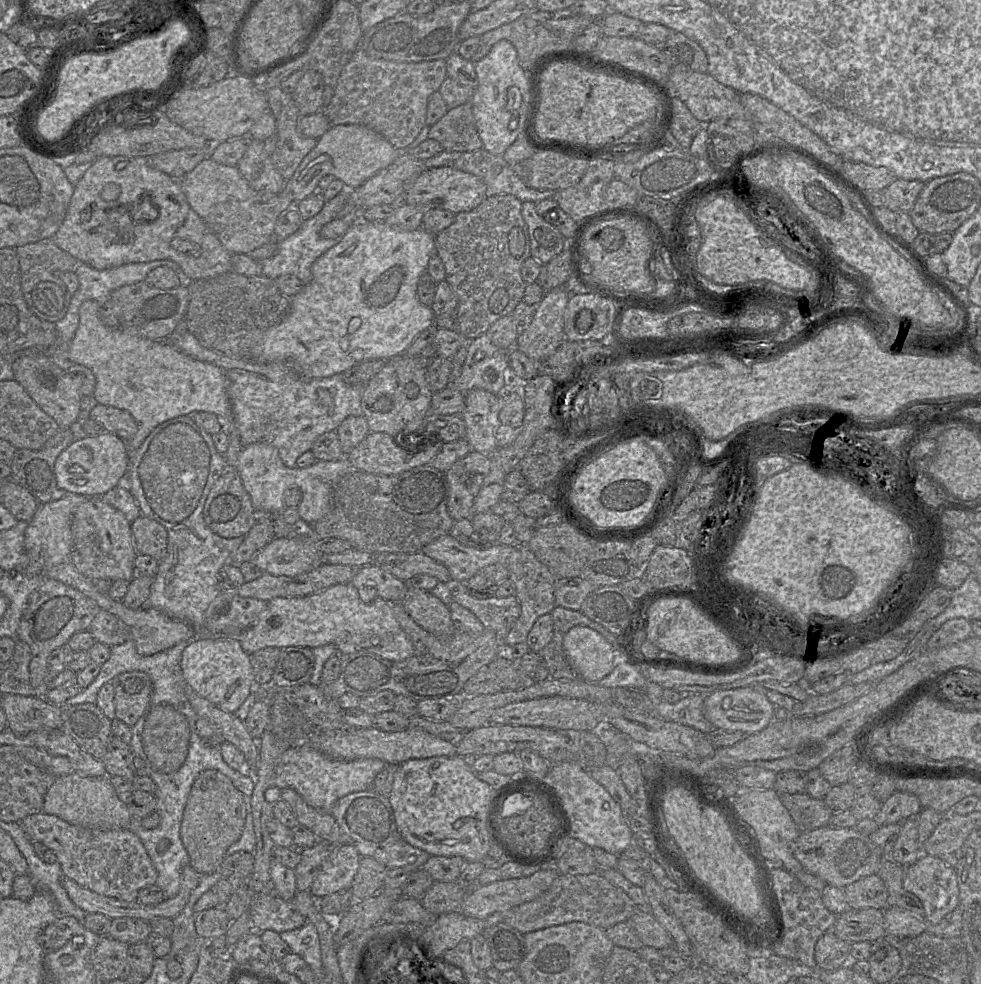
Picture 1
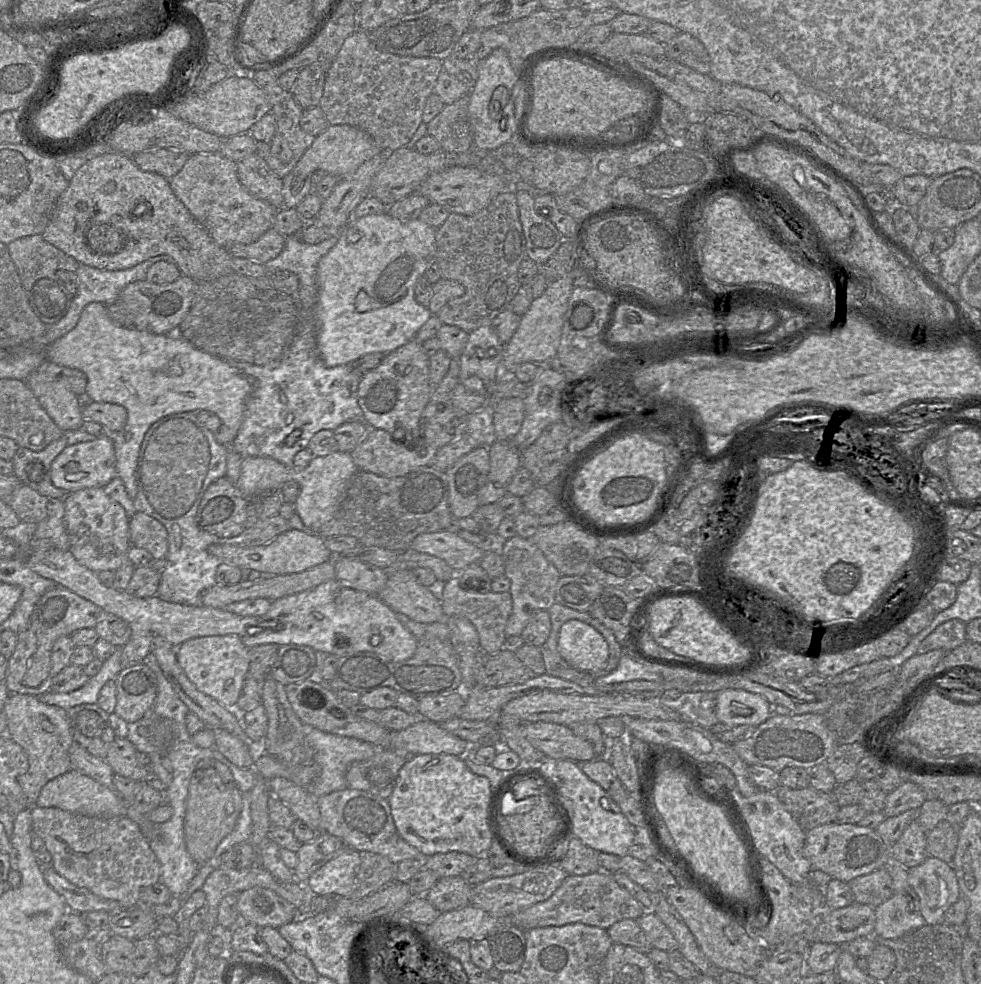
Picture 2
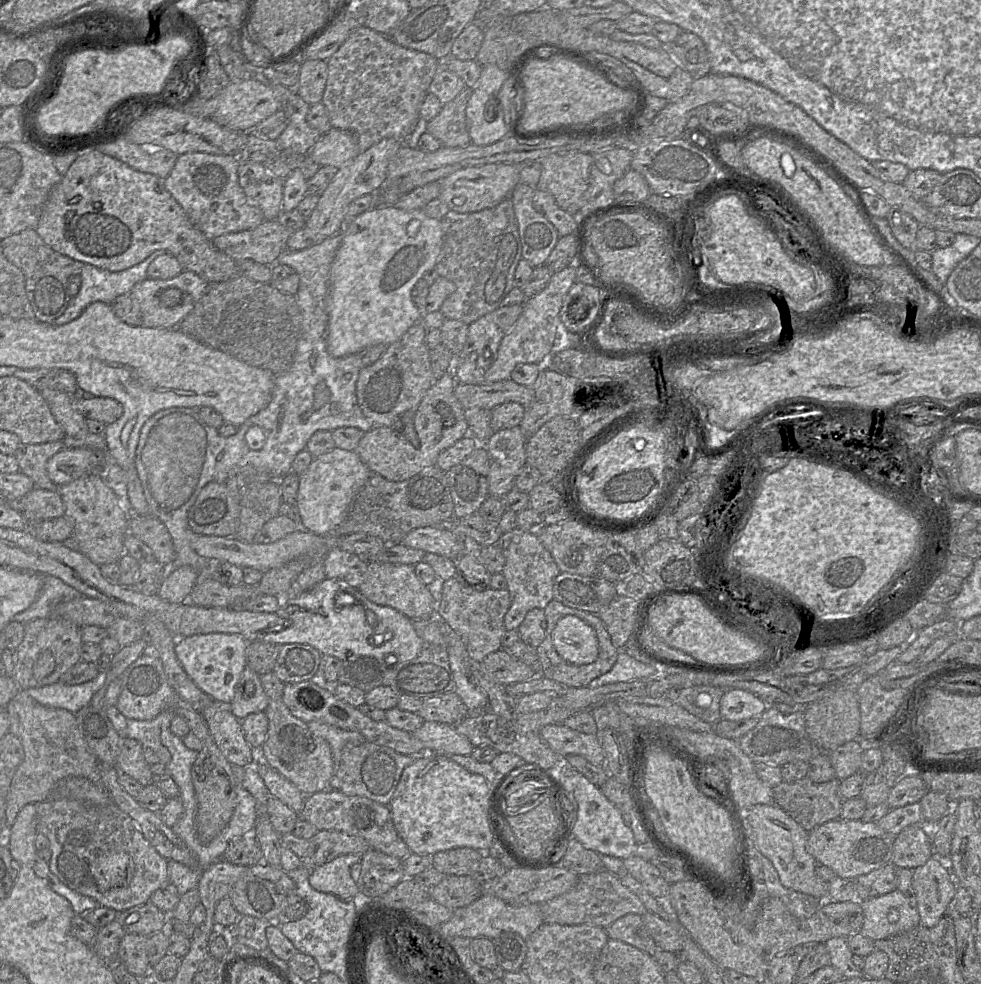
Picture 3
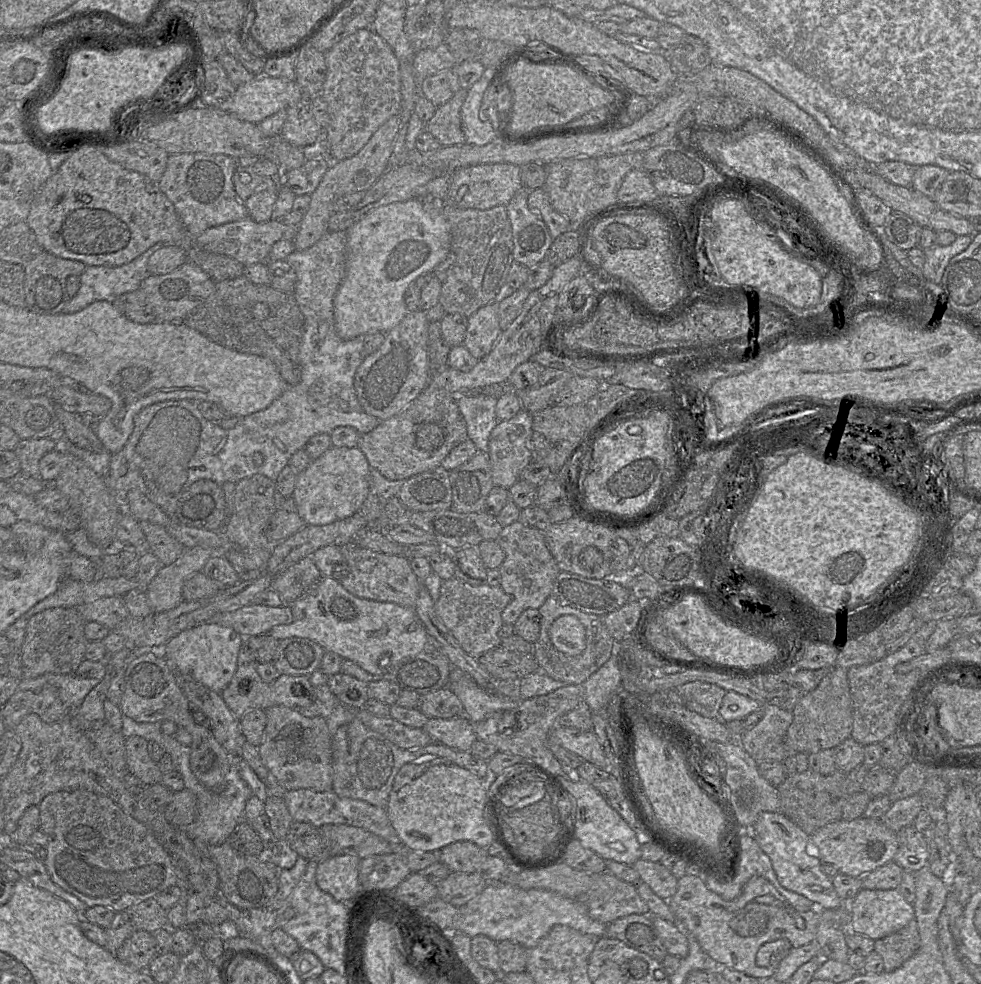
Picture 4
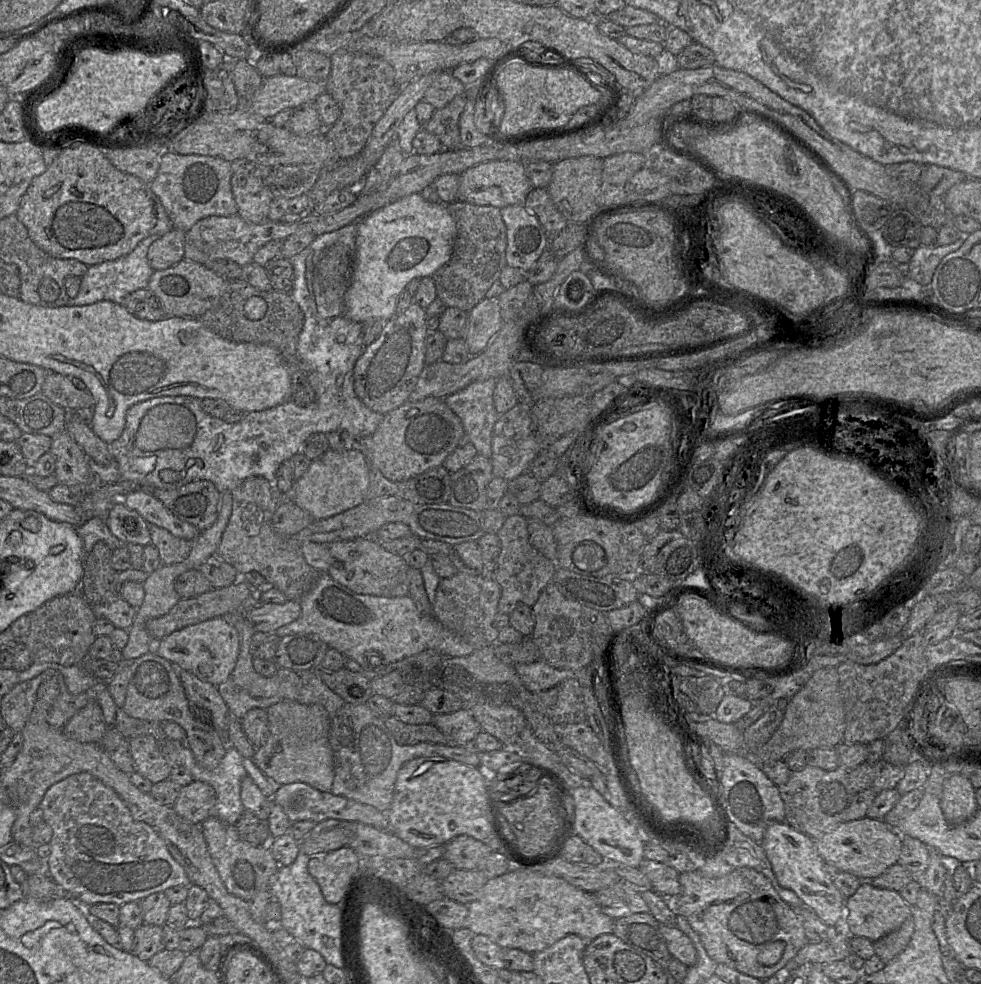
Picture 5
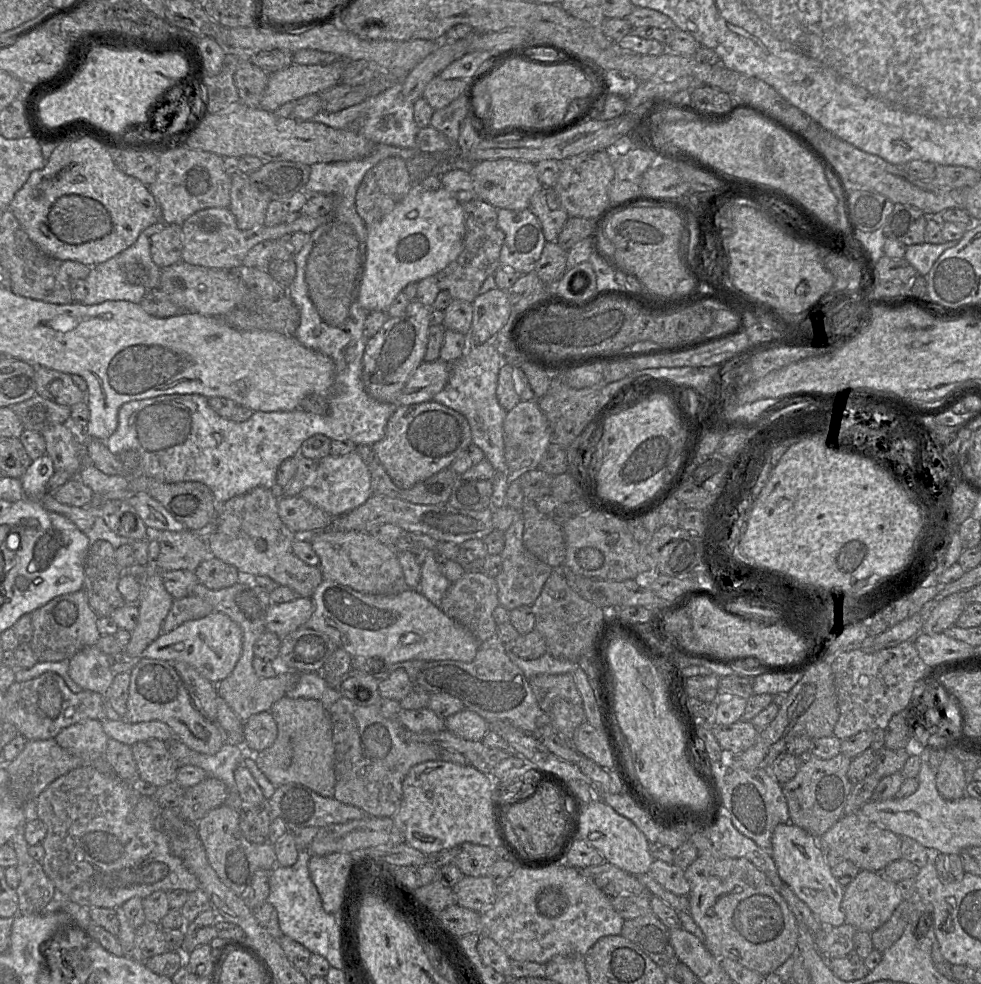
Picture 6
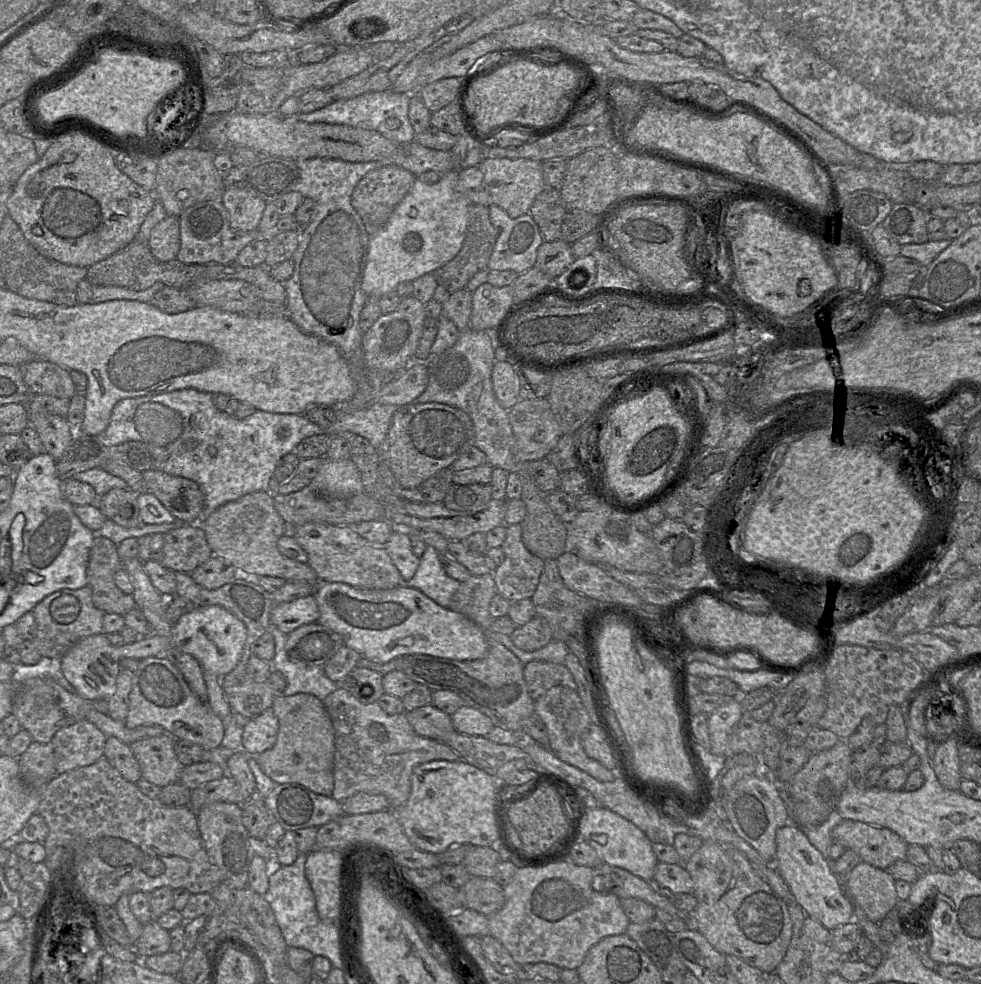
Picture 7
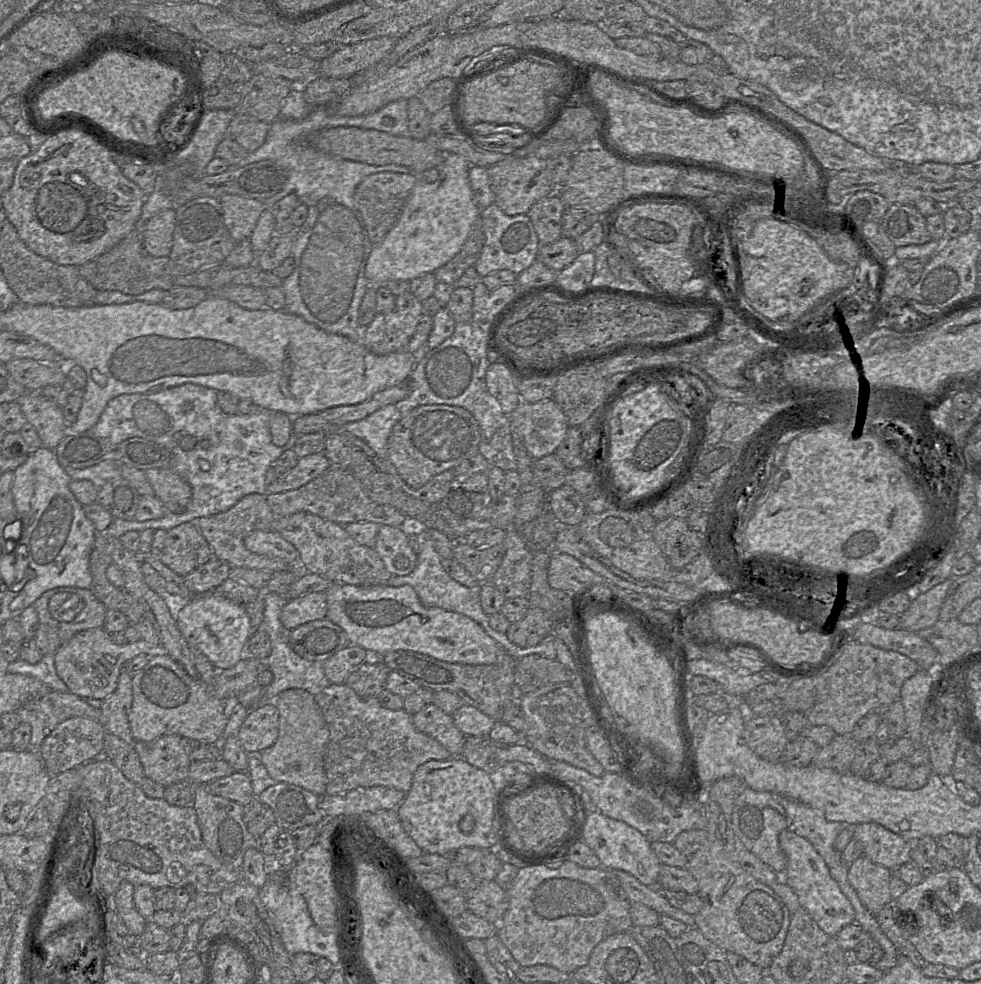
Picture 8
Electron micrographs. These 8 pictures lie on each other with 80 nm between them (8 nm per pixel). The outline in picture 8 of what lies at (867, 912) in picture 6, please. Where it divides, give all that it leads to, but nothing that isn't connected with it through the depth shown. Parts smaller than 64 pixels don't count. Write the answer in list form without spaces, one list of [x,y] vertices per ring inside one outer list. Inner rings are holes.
[[[862,855],[849,866],[848,880],[864,906],[876,915],[892,900],[890,881],[893,874],[892,870]]]

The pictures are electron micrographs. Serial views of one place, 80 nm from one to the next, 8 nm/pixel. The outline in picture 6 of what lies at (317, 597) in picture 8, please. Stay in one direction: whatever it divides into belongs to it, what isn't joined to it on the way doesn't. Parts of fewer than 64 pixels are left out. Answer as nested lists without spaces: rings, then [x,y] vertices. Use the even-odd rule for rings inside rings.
[[[298,597],[292,602],[273,604],[267,609],[266,631],[283,637],[302,627],[312,616],[314,604],[311,598]]]

